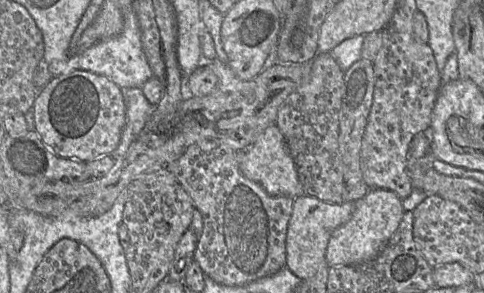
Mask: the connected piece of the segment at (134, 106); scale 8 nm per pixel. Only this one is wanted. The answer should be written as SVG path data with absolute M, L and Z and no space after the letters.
M140 87L122 89L122 94L126 120L120 142L112 152L117 160L124 157L131 143L144 131L154 107L148 102Z

